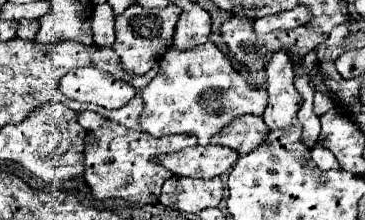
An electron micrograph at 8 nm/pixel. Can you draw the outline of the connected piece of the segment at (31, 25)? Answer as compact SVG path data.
M20 20L20 28L18 28L18 38L24 40L34 40L38 34L38 20Z

